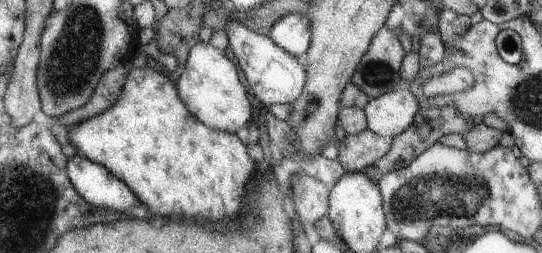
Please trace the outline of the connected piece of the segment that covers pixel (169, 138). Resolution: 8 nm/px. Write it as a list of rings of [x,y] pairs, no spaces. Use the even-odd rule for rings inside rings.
[[[143,66],[127,69],[126,73],[123,88],[118,90],[115,102],[107,110],[66,128],[67,140],[77,150],[76,154],[110,169],[111,174],[127,184],[151,214],[203,216],[207,220],[235,216],[241,206],[243,186],[253,172],[253,162],[249,164],[249,156],[245,146],[237,140],[237,134],[207,128],[191,116],[178,96],[176,84],[165,72],[158,73]]]

